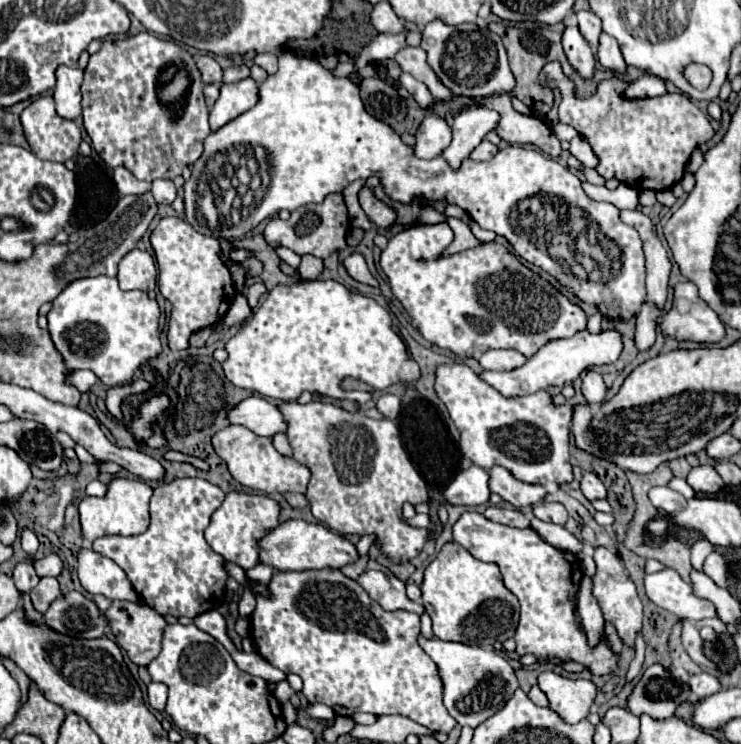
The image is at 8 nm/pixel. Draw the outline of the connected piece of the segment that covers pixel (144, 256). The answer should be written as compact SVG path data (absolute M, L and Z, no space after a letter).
M146 250L128 252L118 266L118 282L122 290L152 292L156 286L156 264Z

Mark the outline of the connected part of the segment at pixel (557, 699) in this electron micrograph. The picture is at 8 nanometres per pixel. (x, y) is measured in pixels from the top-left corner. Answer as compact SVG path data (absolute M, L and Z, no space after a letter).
M542 672L538 686L548 698L548 708L568 724L586 718L596 698L596 686L590 680L568 680L554 672Z

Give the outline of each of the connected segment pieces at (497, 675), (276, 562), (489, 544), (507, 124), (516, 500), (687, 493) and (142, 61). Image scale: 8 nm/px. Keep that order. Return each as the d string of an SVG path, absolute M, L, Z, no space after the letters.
M420 636L418 642L422 650L438 664L444 684L444 706L460 726L476 728L494 716L500 708L504 708L518 688L512 666L493 646L468 646L460 642L444 642L438 638L426 640L424 636Z
M304 520L282 522L280 528L274 528L272 532L268 532L268 536L264 536L264 540L260 540L260 562L284 572L322 570L322 568L340 570L342 566L352 564L356 560L358 560L358 550L350 540L328 530L322 524L308 524Z
M464 512L458 518L458 522L454 524L454 542L464 546L474 558L478 558L482 562L496 564L502 572L504 586L520 600L520 622L518 622L518 628L514 634L516 652L520 656L534 654L536 658L558 658L564 662L568 662L568 660L580 662L586 666L586 670L592 676L606 676L618 668L620 656L612 650L610 642L606 640L606 634L602 632L598 644L590 646L590 642L586 638L586 630L582 628L582 624L576 622L574 610L576 610L576 592L578 592L578 586L582 580L582 562L574 554L550 546L532 528L518 530L518 528L504 526L504 524L496 524L478 512Z
M496 94L496 96L488 96L488 98L480 98L480 104L486 104L486 106L500 112L502 120L496 126L496 132L502 140L506 140L510 144L536 146L542 152L550 154L552 158L556 158L562 152L560 142L554 136L552 128L548 128L542 120L538 120L534 116L526 116L526 114L516 112L508 94Z
M496 466L496 468L490 468L488 474L490 474L490 490L500 494L502 500L510 502L514 508L538 504L548 494L546 488L540 484L524 484L512 478L512 474L506 468Z
M674 478L670 484L668 484L672 490L676 490L676 492L680 492L684 498L694 498L696 496L696 492L686 484L686 480L682 480L682 478Z
M140 32L126 40L106 40L102 48L90 56L82 82L82 116L92 148L104 164L110 168L124 166L138 180L174 180L186 166L192 166L202 156L202 142L210 132L202 86L192 56L172 40L162 40L150 32Z

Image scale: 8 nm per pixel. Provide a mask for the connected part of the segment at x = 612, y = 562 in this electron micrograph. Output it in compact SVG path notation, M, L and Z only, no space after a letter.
M598 546L594 550L594 562L596 562L596 574L592 578L592 582L594 582L592 594L596 596L596 600L604 612L604 620L612 622L616 626L622 642L630 646L630 644L634 644L636 632L640 632L640 628L642 628L642 602L638 598L636 586L630 580L630 576L626 574L626 568L620 562L620 556L612 548Z

